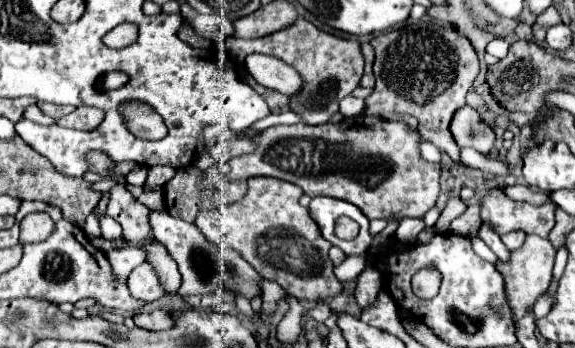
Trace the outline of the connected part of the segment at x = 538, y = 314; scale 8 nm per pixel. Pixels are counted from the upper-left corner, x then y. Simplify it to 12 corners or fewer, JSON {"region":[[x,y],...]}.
{"region":[[548,294],[539,296],[533,307],[535,320],[549,313],[554,298]]}

